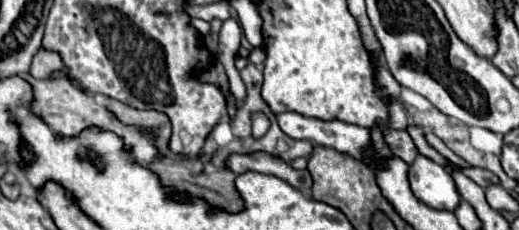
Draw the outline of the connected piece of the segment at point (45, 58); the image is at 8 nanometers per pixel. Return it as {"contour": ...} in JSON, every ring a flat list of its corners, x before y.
{"contour":[[39,47,39,51,35,53,33,61,31,61,31,69,29,73,35,77,35,79,47,79,51,73,55,71,67,71,61,55,57,51,49,51,49,49,43,49]]}

